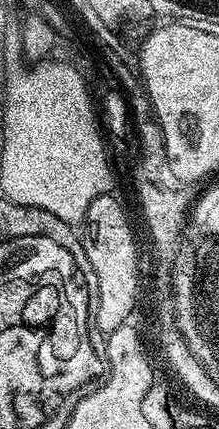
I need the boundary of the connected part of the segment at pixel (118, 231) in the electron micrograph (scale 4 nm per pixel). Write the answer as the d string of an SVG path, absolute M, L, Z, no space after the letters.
M107 192L101 197L96 197L91 207L87 207L87 215L83 218L85 254L99 283L99 295L95 302L95 329L102 335L114 331L118 321L121 321L129 311L129 304L138 302L139 299L137 295L139 243L130 241L129 230L125 228L125 217L122 217L121 213L122 198L113 196L112 192Z

